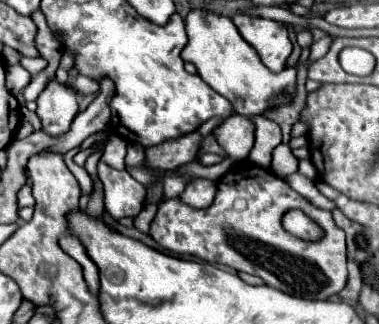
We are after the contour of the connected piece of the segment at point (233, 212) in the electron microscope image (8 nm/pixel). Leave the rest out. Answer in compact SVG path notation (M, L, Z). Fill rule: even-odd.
M250 161L238 163L222 181L218 195L208 209L192 209L180 199L168 199L158 205L158 213L150 227L150 237L164 249L178 253L178 255L194 255L208 263L220 263L228 265L236 271L244 271L250 275L258 275L264 279L266 285L280 289L288 295L304 297L304 299L328 299L336 293L340 293L346 285L346 241L344 231L334 225L332 213L322 211L314 207L310 201L306 201L302 195L296 193L284 179L276 177L268 169L262 169ZM290 209L300 209L304 213L310 213L312 221L316 221L320 227L324 227L324 239L316 243L308 243L302 239L296 239L292 233L284 231L282 227L282 215Z

